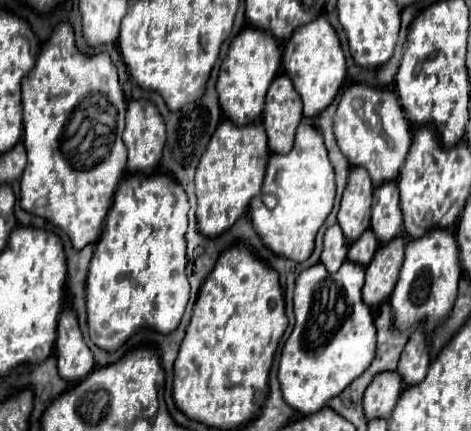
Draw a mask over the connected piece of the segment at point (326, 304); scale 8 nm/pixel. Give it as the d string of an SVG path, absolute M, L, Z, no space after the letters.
M346 261L338 273L328 273L322 263L302 271L296 279L294 289L294 313L296 325L282 349L278 381L284 393L284 401L298 413L310 415L318 409L326 407L328 401L340 395L358 375L366 371L366 367L376 357L376 329L370 307L362 301L362 285L364 285L364 267Z

